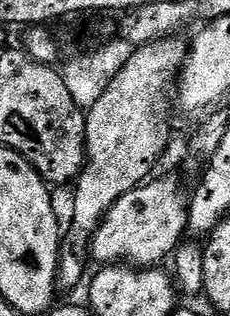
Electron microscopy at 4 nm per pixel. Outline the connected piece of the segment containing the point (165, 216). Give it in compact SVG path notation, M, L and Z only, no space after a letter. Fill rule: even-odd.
M174 177L159 181L147 180L138 188L128 191L94 233L92 257L98 263L126 263L134 267L154 267L169 258L182 244L188 233L188 193Z

